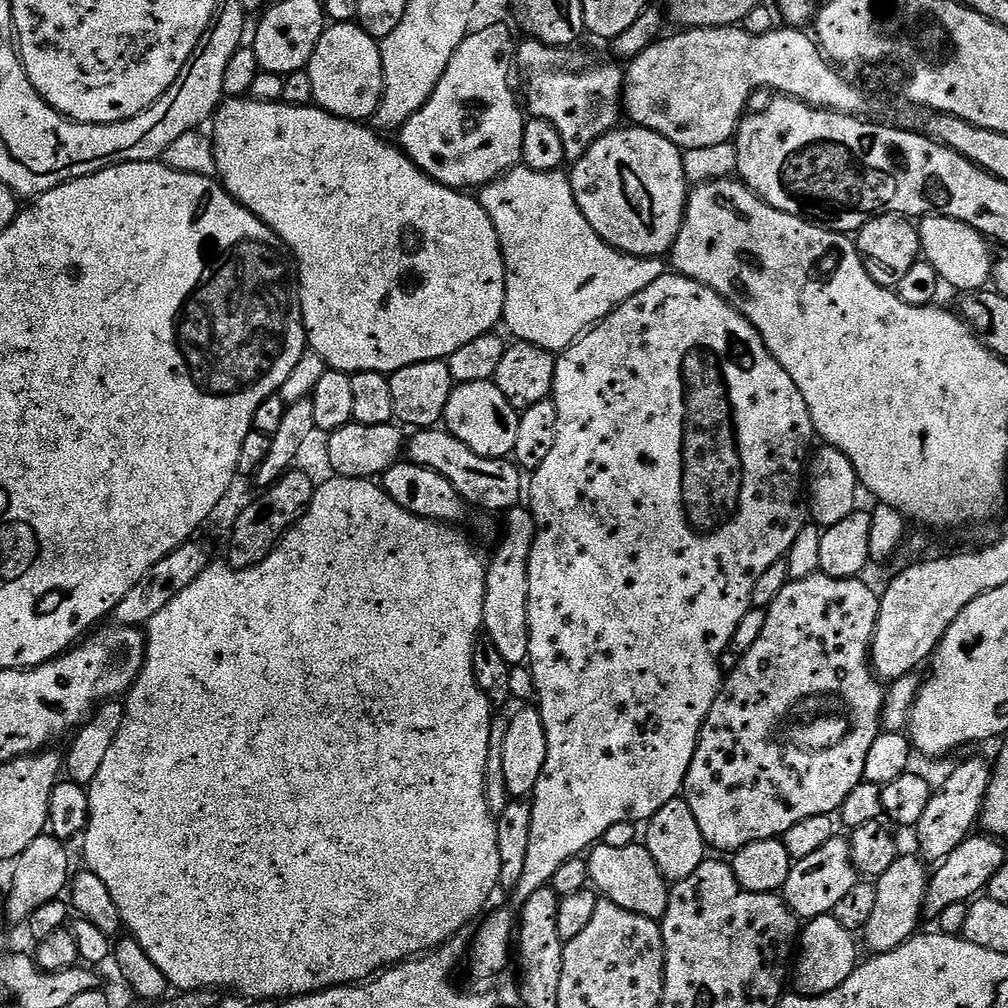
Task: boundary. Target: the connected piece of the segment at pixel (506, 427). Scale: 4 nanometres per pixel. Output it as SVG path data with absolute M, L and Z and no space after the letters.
M479 380L469 384L456 384L450 394L450 402L446 402L443 427L458 442L466 442L474 454L482 454L482 458L503 460L512 456L514 441L518 438L518 422L520 412L510 402L506 402L506 394L498 390L492 380Z

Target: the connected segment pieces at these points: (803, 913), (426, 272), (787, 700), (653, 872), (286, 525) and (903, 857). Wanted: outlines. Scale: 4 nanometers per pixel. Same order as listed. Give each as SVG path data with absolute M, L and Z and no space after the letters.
M832 836L830 842L826 842L826 846L819 848L815 854L795 861L792 865L782 889L782 899L801 921L809 922L819 916L835 913L838 902L842 902L842 898L850 894L858 882L851 843L845 837L843 840L842 836Z
M228 98L221 103L215 117L214 123L210 128L212 145L216 151L218 158L218 179L227 192L233 196L246 210L250 210L250 214L254 214L266 226L270 226L270 230L274 230L282 238L284 247L292 253L292 258L296 262L296 271L298 273L298 287L300 289L300 305L302 306L302 318L304 319L304 334L306 344L311 351L316 352L327 364L327 367L333 372L346 372L355 374L358 372L383 372L391 374L402 370L406 366L414 366L414 362L426 362L427 360L443 360L453 356L458 350L462 350L462 346L467 346L470 342L474 342L474 338L482 338L489 335L493 331L495 324L499 325L504 319L504 303L506 302L506 269L504 268L504 259L502 258L502 250L500 249L500 239L494 230L494 222L490 222L490 214L486 214L486 210L480 205L479 199L475 195L469 194L464 190L454 188L446 188L443 184L439 184L437 180L428 177L414 161L408 157L403 148L392 144L388 140L383 140L379 131L373 130L371 127L365 126L363 123L355 120L347 120L341 116L335 116L329 112L325 112L323 108L315 106L290 106L283 102L279 104L267 104L261 100L251 98Z
M817 574L810 578L802 578L801 580L789 580L788 585L782 590L782 594L778 594L778 598L774 598L774 602L767 608L768 617L766 618L766 626L762 626L762 634L758 634L758 642L754 642L754 646L750 646L750 650L746 650L739 657L740 660L736 664L736 669L732 673L723 677L720 693L718 698L714 698L714 706L710 706L710 714L706 718L706 722L700 731L700 741L696 747L694 758L690 762L690 770L684 779L684 787L682 789L682 798L690 806L690 810L694 810L694 818L698 818L698 830L702 830L702 838L705 845L709 849L717 848L720 852L728 852L727 854L735 854L741 848L745 848L750 842L758 842L759 840L774 840L782 838L786 834L786 830L790 830L790 826L798 826L798 822L804 821L805 818L814 818L815 816L832 816L839 813L841 806L846 802L846 798L850 798L850 792L864 780L864 771L866 770L866 758L870 755L870 748L874 746L874 742L880 736L882 731L882 717L884 715L884 697L886 688L878 679L872 670L872 639L874 638L874 630L878 626L878 612L880 610L880 596L868 584L863 584L863 579L853 578L843 580L842 578L830 578L823 574Z
M601 842L587 853L586 859L591 887L603 899L622 906L622 910L642 914L657 922L663 921L668 909L670 884L665 880L662 870L658 870L658 862L654 862L650 850L643 843L613 847Z
M289 470L277 484L261 491L257 500L252 500L236 516L232 524L232 537L228 540L228 556L226 562L231 568L253 568L263 562L280 544L281 538L294 527L295 524L306 514L306 510L312 505L312 499L316 493L317 485L304 472Z
M901 854L897 856L894 866L890 866L890 870L886 870L886 874L875 881L878 899L874 902L874 911L870 913L870 922L866 922L862 933L862 940L868 943L869 953L889 952L917 935L920 916L925 915L924 903L930 879L929 869L924 867L925 861L919 855Z

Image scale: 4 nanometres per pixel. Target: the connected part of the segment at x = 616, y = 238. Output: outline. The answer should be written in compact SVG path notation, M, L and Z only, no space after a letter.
M639 126L617 127L606 133L586 150L581 160L571 165L570 179L574 198L586 214L586 222L620 252L645 258L664 258L669 255L684 225L684 211L688 209L690 181L684 169L684 152L662 134Z

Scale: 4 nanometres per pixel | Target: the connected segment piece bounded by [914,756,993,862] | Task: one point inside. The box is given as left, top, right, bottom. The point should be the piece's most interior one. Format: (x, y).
(957, 804)

